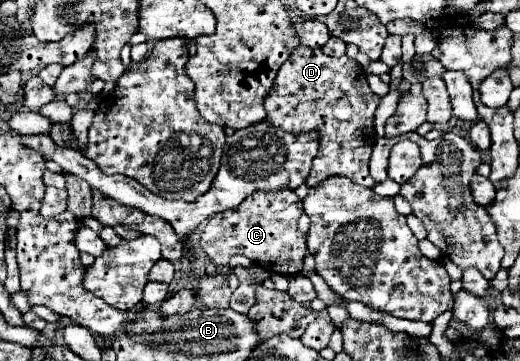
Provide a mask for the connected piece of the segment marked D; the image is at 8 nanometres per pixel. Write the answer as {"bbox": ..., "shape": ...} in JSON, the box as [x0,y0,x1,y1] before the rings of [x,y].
{"bbox":[265,45,381,189],"shape":[[[299,45],[281,65],[273,89],[265,99],[265,111],[267,121],[273,127],[281,127],[289,133],[303,133],[303,129],[319,131],[319,153],[313,159],[309,179],[305,181],[309,187],[315,187],[329,175],[341,175],[371,189],[377,185],[369,175],[369,159],[375,143],[373,113],[379,101],[381,99],[373,95],[371,89],[367,95],[365,71],[355,59],[347,55],[339,59],[327,57],[321,49]]]}

